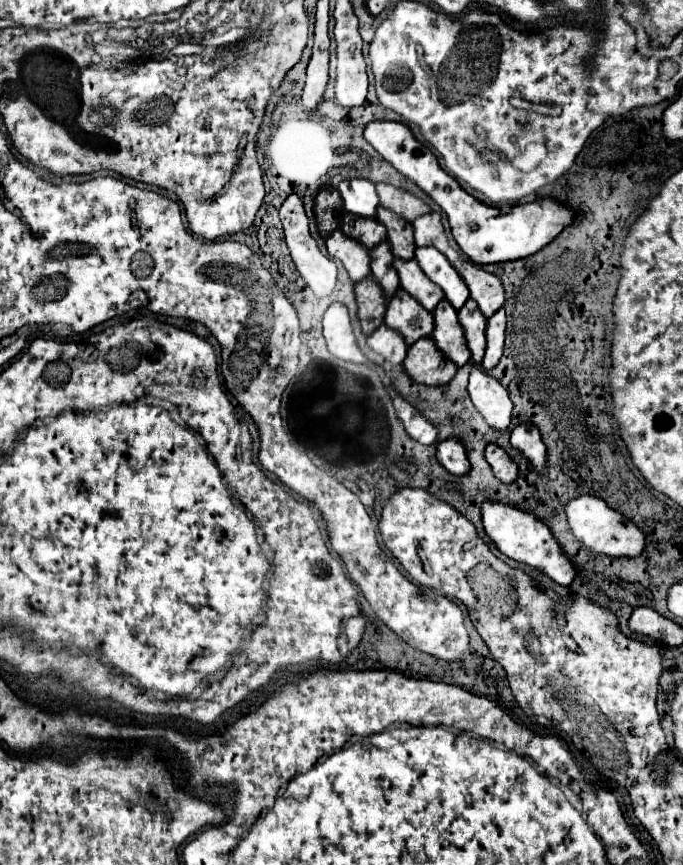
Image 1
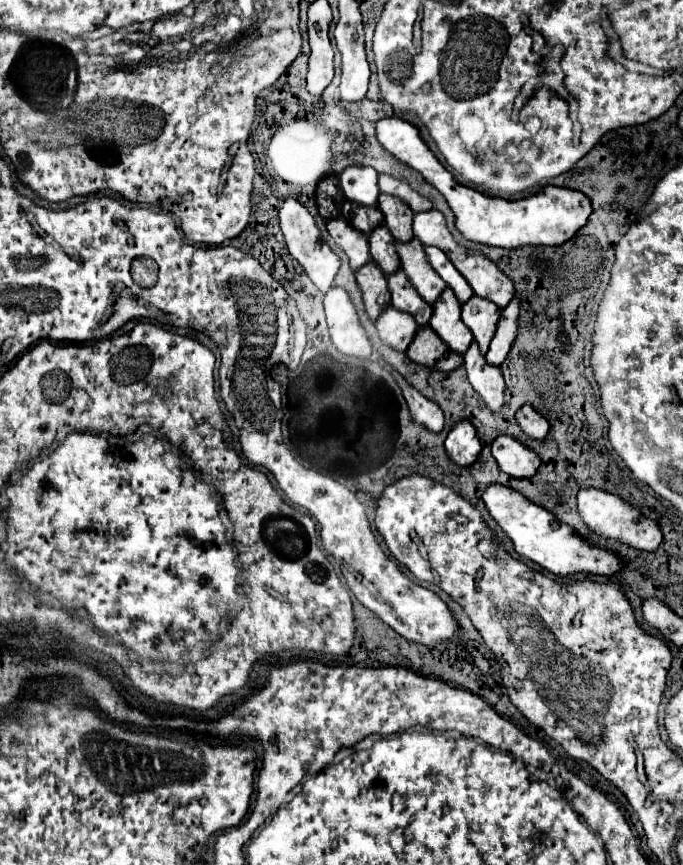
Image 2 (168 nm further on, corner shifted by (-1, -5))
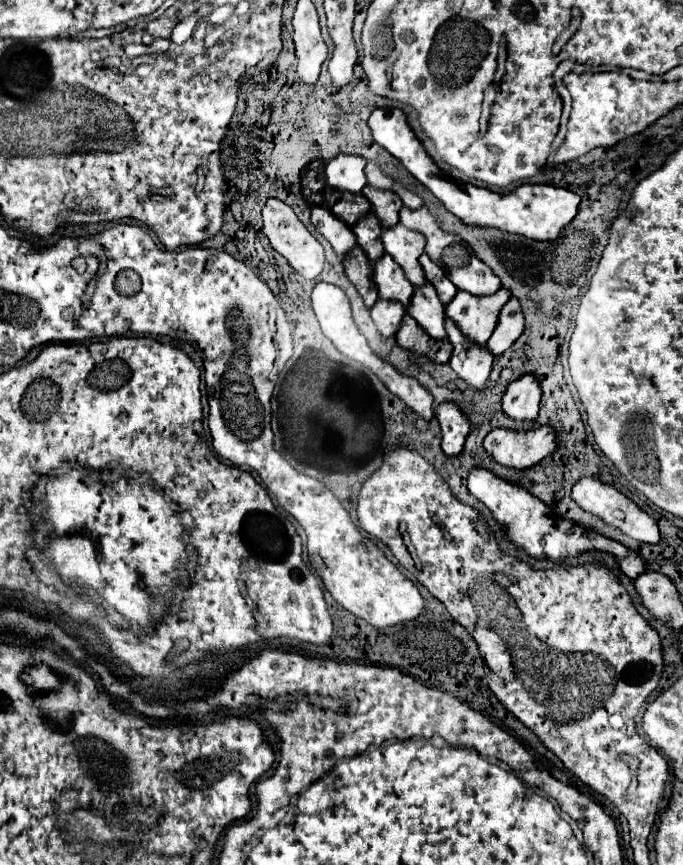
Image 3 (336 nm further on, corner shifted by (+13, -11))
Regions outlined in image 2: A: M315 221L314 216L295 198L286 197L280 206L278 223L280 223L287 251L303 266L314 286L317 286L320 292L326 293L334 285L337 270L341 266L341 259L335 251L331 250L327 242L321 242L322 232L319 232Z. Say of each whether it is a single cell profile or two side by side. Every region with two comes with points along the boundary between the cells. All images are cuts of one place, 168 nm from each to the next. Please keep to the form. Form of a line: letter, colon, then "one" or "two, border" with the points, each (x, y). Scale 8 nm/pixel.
A: one

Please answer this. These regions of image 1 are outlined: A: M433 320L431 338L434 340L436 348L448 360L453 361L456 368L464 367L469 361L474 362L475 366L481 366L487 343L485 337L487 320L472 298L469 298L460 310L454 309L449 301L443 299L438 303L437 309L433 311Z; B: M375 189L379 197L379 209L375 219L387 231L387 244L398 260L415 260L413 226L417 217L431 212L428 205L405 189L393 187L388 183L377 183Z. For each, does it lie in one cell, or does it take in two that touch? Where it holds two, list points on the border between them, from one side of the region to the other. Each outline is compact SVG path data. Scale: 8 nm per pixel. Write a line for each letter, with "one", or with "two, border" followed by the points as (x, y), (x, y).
A: two, border (457, 310), (457, 320), (471, 360)
B: two, border (379, 206), (395, 215), (411, 223)

